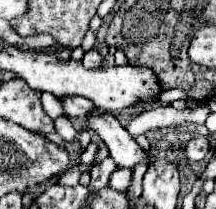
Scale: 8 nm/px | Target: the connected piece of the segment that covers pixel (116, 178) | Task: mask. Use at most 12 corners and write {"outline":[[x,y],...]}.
{"outline":[[117,168],[109,176],[109,188],[127,192],[131,168]]}

